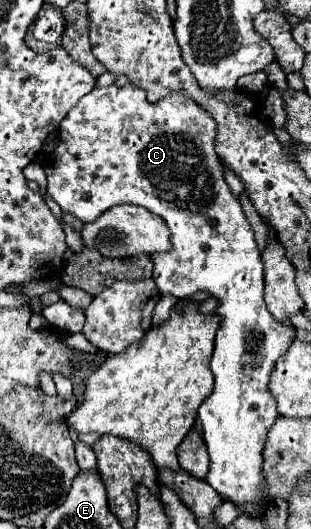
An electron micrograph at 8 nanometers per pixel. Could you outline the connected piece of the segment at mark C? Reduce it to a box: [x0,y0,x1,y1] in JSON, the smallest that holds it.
[45,83,295,503]

